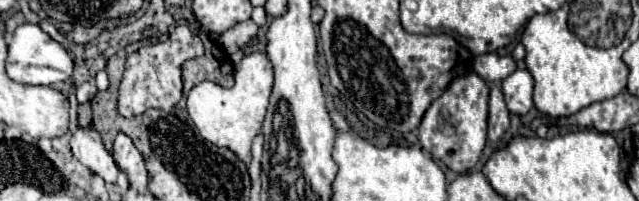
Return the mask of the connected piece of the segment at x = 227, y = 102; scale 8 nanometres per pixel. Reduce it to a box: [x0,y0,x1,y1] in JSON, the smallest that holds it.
[187,51,273,165]

